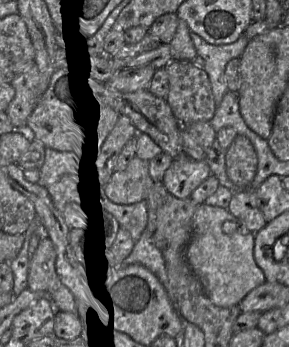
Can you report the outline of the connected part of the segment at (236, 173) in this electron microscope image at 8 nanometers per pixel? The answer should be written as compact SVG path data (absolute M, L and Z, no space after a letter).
M237 135L226 150L226 173L238 190L250 189L257 171L257 154L250 140Z

